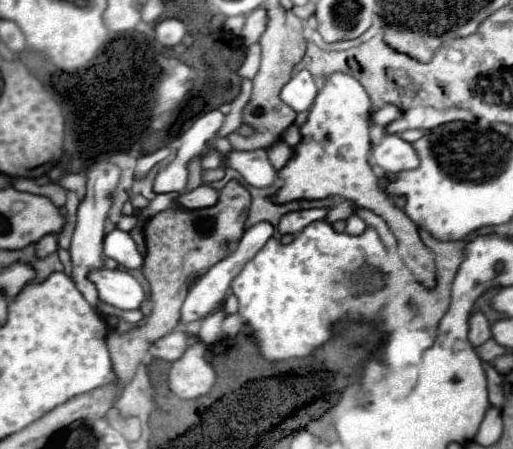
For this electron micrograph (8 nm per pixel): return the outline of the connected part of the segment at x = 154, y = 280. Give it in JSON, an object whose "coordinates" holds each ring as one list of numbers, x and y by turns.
{"coordinates":[[230,180,220,192,218,202,212,208,188,210,180,208,176,202,146,220,144,238,146,238,146,256,142,264,142,272,150,284,150,300,152,314,144,326,138,326,126,334,116,334,114,330,106,336,106,344,112,356,114,372,120,382,130,382,138,364,144,360,150,344,168,332,176,330,180,324,180,308,184,296,188,294,190,284,204,276,212,264,224,260,228,256,228,240,240,240,244,234,244,222,248,218,250,208,250,192,238,180]]}

